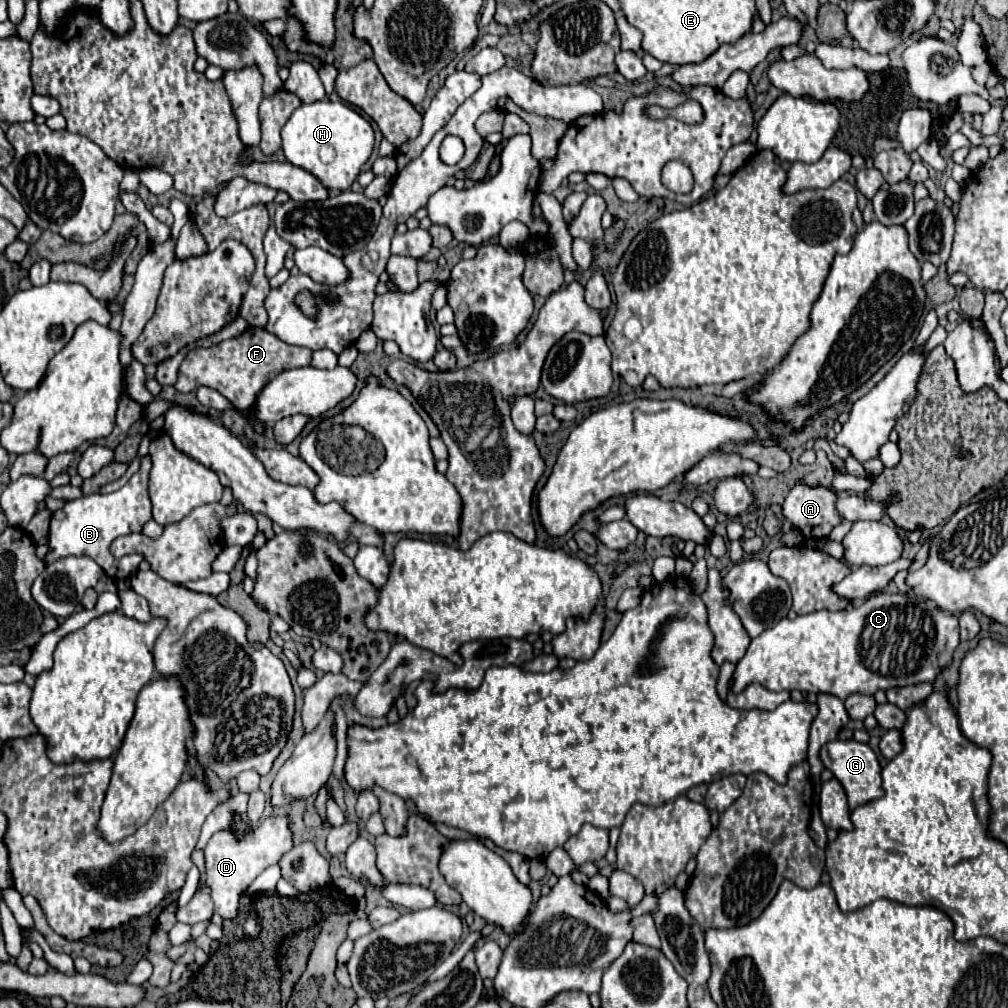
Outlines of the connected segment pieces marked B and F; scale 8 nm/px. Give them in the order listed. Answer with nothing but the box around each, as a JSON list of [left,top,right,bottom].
[[44,458,152,580],[176,328,312,434]]

